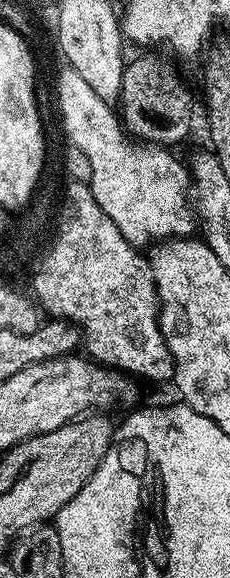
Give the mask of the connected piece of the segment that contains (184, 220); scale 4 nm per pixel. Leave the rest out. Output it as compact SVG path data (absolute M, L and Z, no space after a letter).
M70 69L56 79L56 99L64 122L67 142L82 149L91 164L91 189L94 201L118 225L122 237L137 249L157 241L175 241L191 236L198 220L186 188L190 171L163 147L131 138L124 130L113 104L102 101L94 89Z

